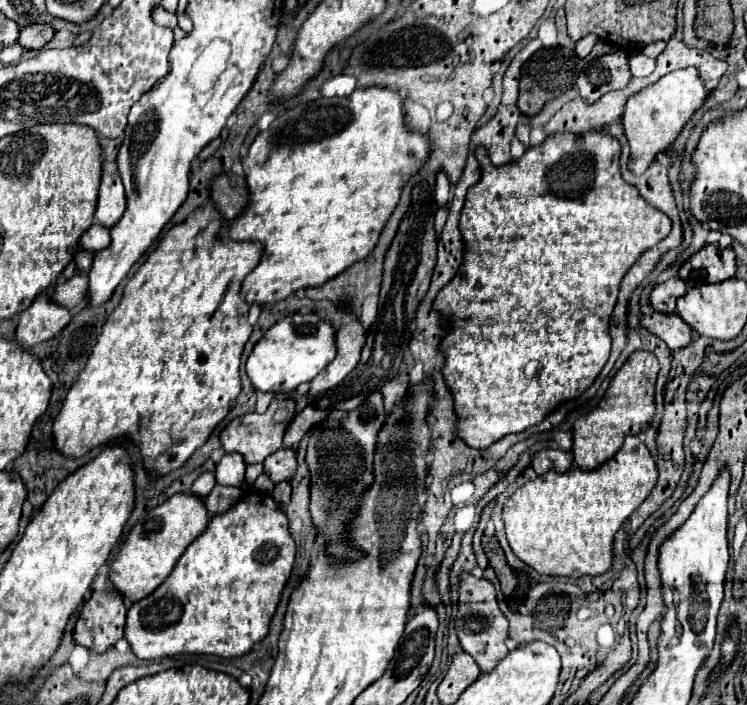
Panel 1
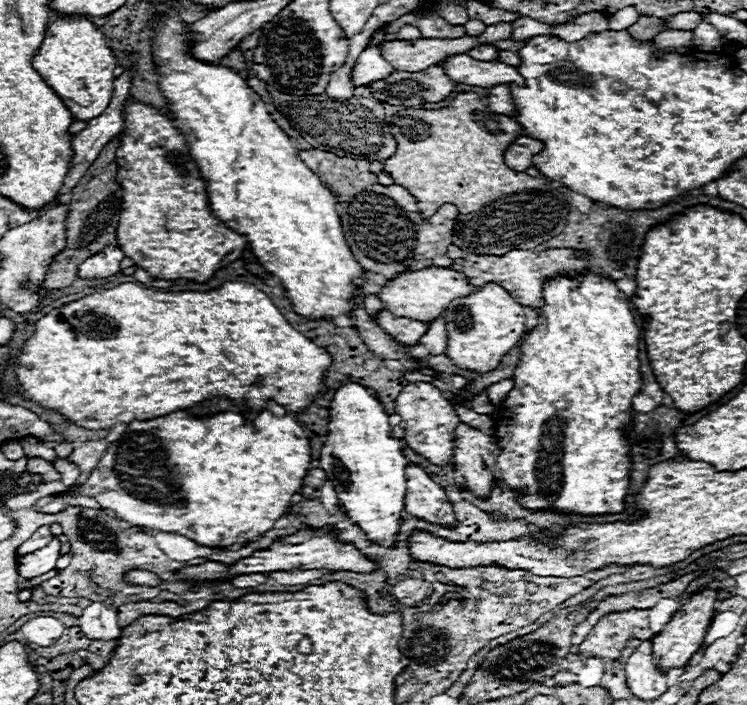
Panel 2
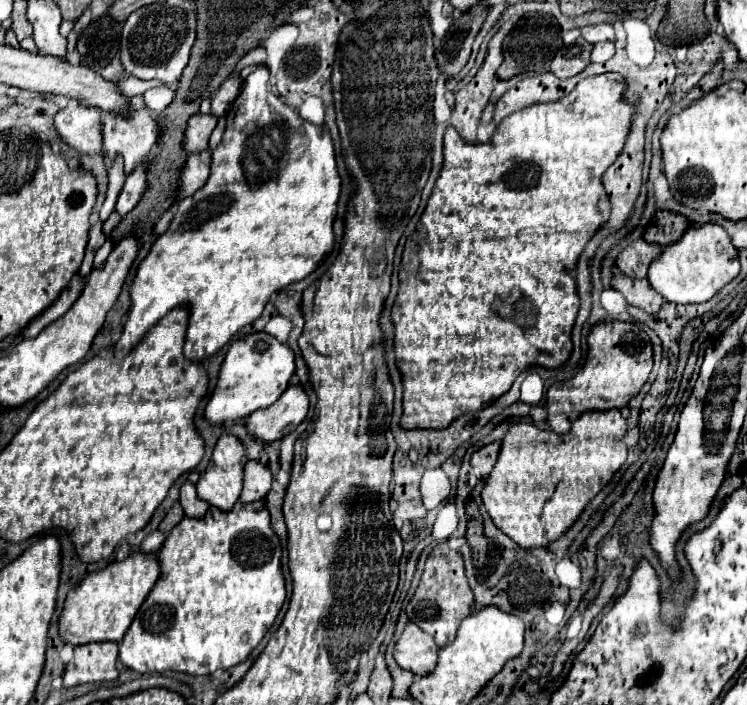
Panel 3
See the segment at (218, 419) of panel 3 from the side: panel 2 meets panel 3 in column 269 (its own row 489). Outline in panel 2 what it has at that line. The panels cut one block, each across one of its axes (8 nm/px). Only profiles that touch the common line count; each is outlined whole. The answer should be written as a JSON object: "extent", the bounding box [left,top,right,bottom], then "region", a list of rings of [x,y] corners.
{"extent":[320,384,406,546],"region":[[[360,384],[342,386],[330,404],[328,436],[320,452],[320,464],[334,486],[348,518],[368,536],[370,542],[392,546],[398,540],[404,512],[406,466],[402,442],[394,438],[388,414],[382,404]]]}

